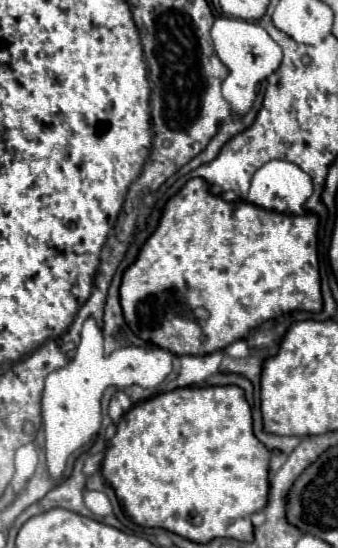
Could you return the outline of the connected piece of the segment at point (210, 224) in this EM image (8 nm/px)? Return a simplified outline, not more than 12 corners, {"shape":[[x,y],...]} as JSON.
{"shape":[[190,179],[126,269],[128,327],[206,355],[322,311],[318,217]]}

